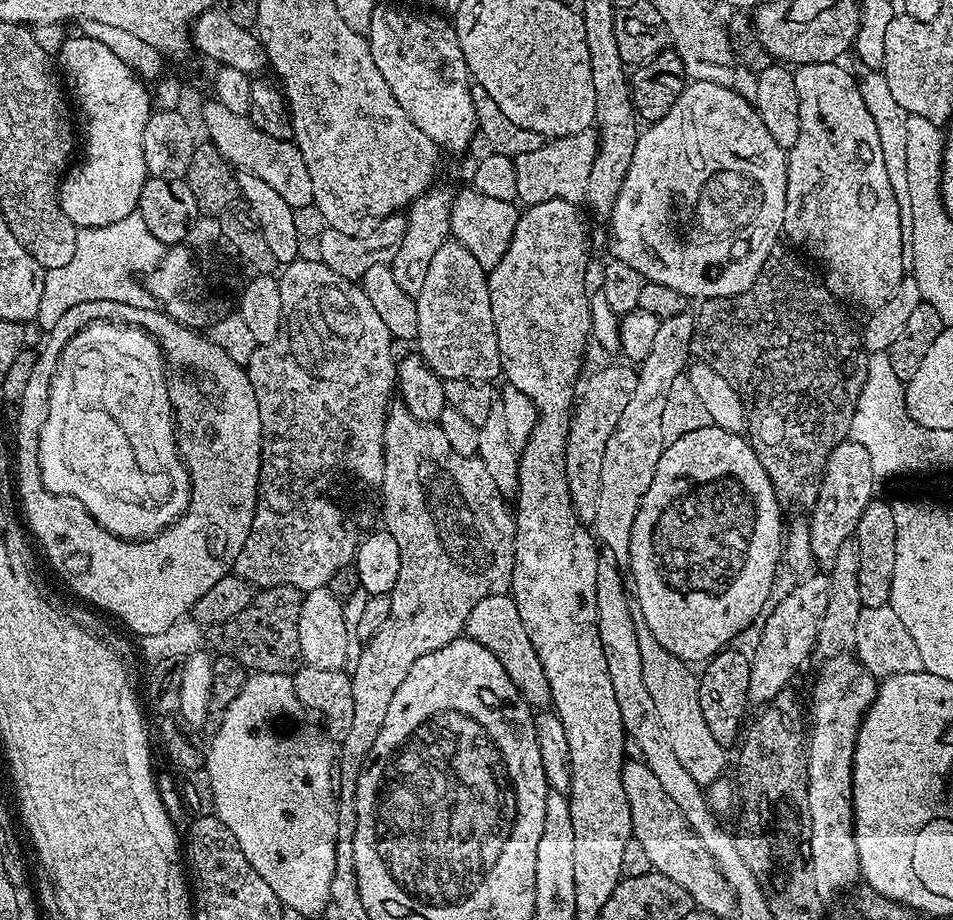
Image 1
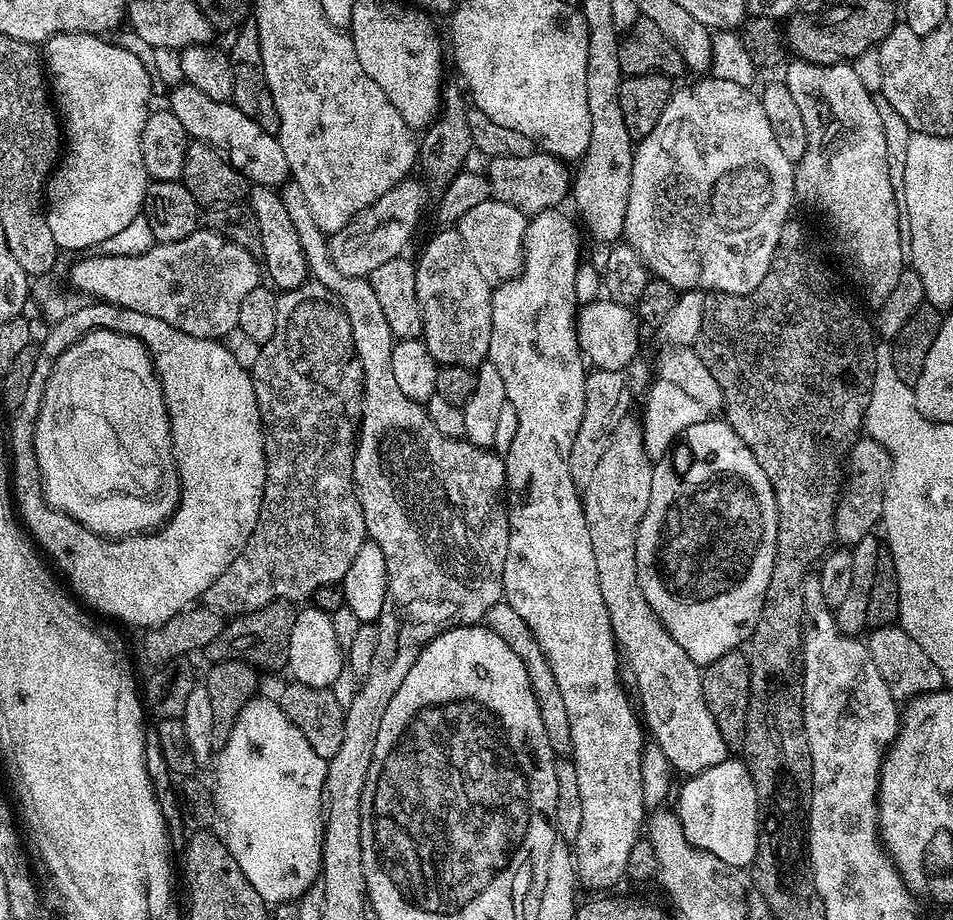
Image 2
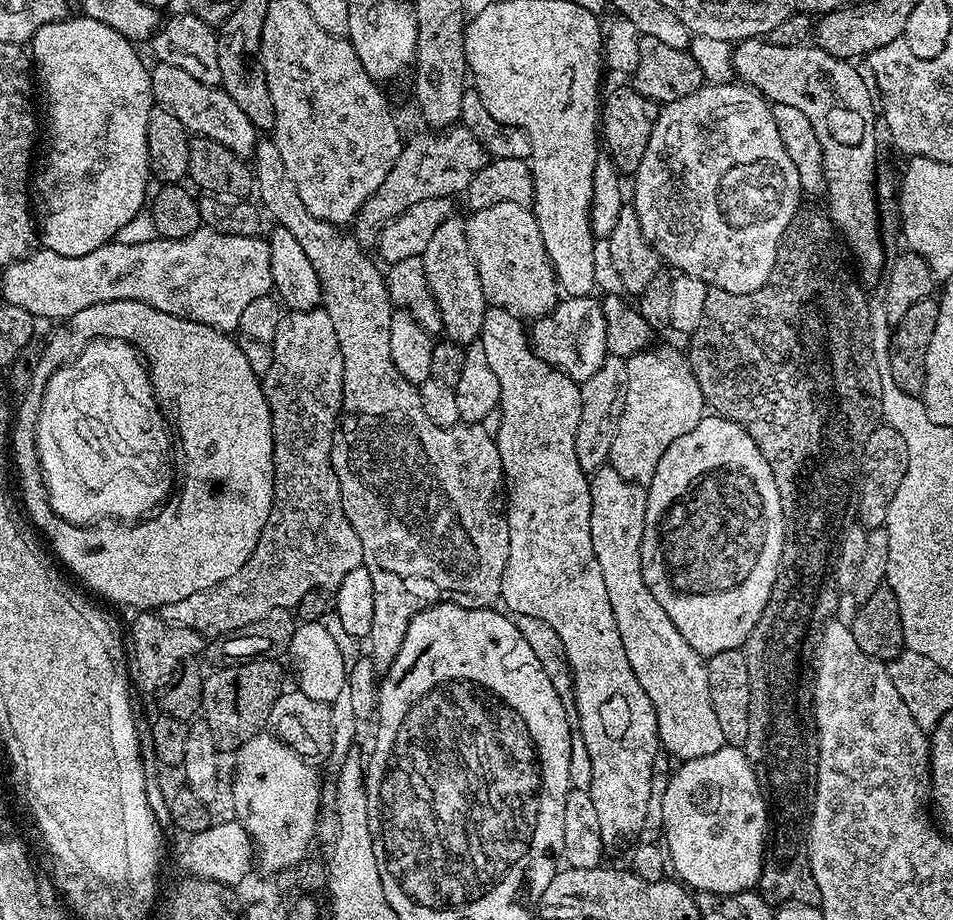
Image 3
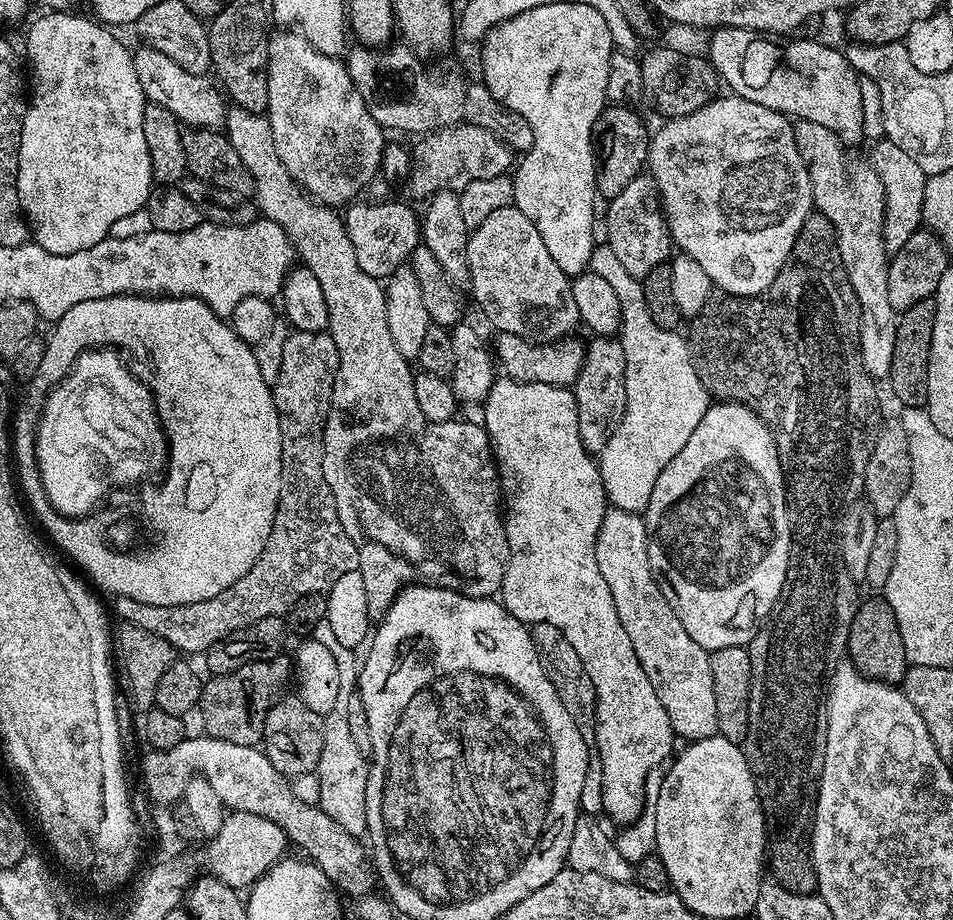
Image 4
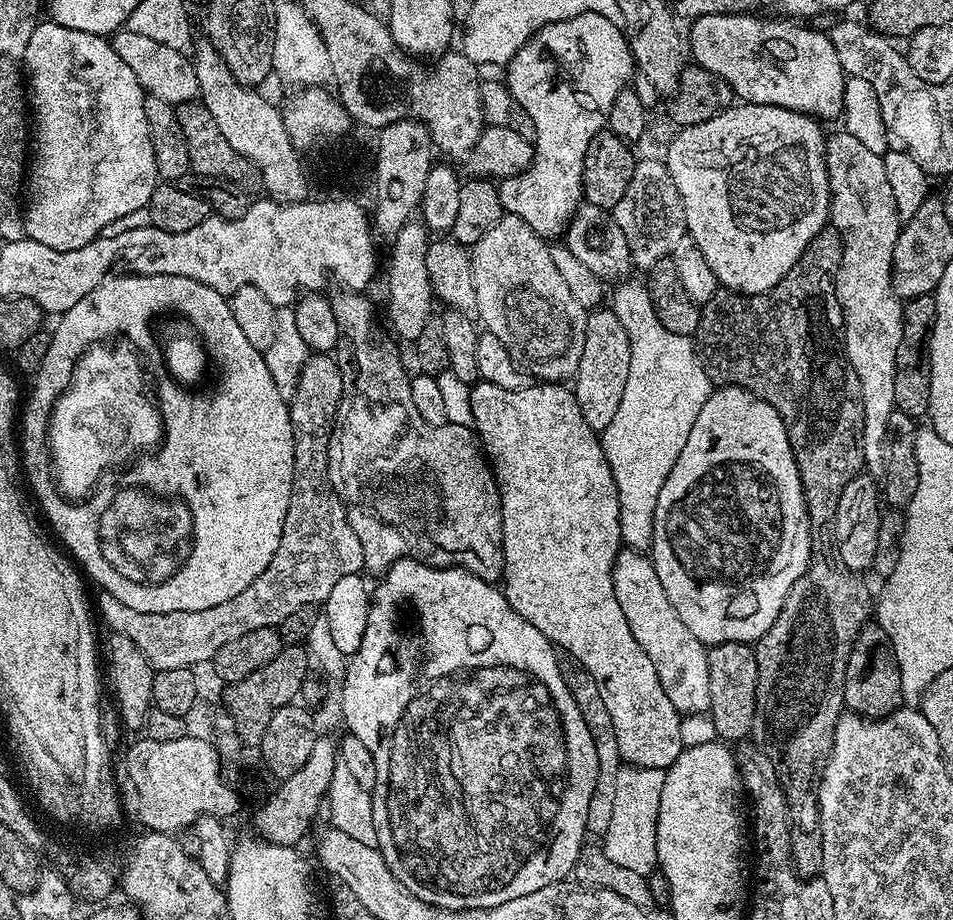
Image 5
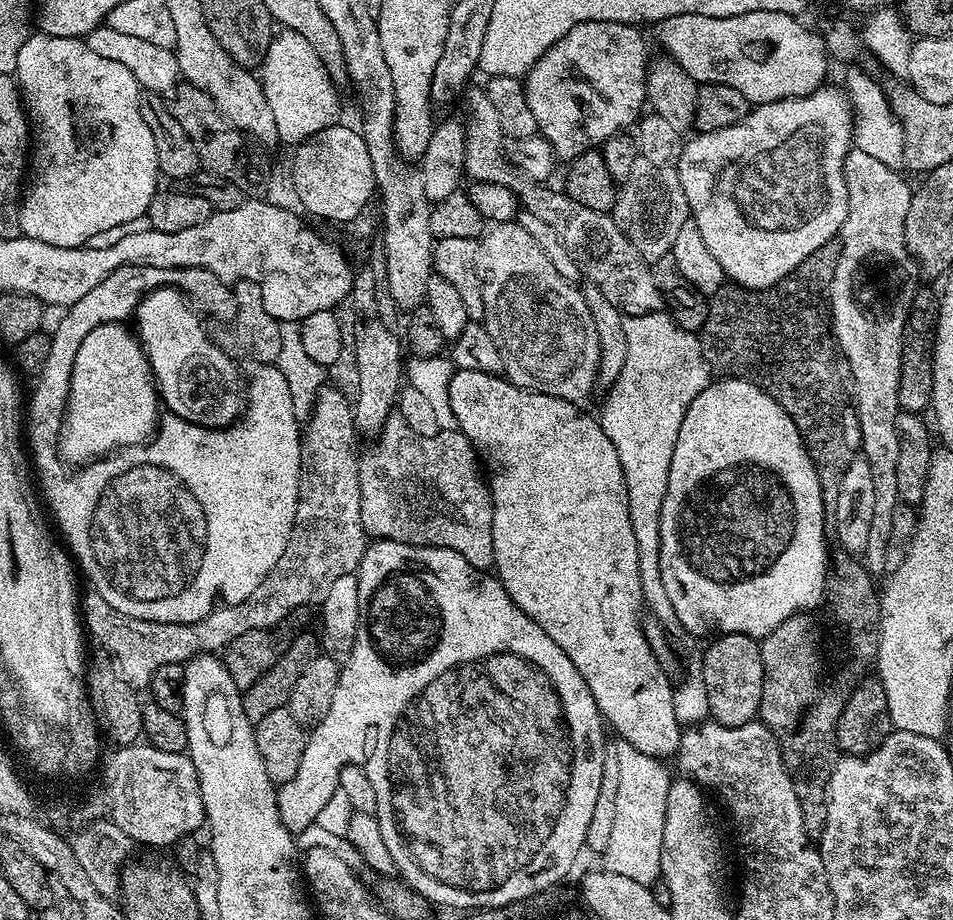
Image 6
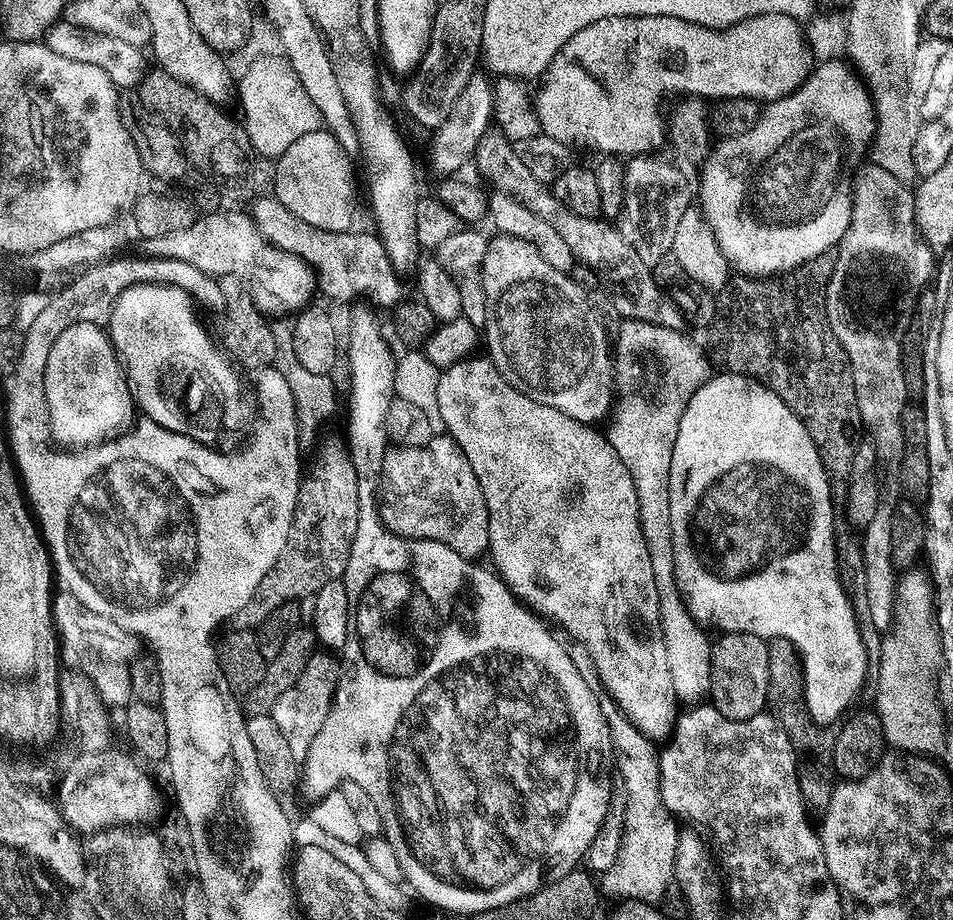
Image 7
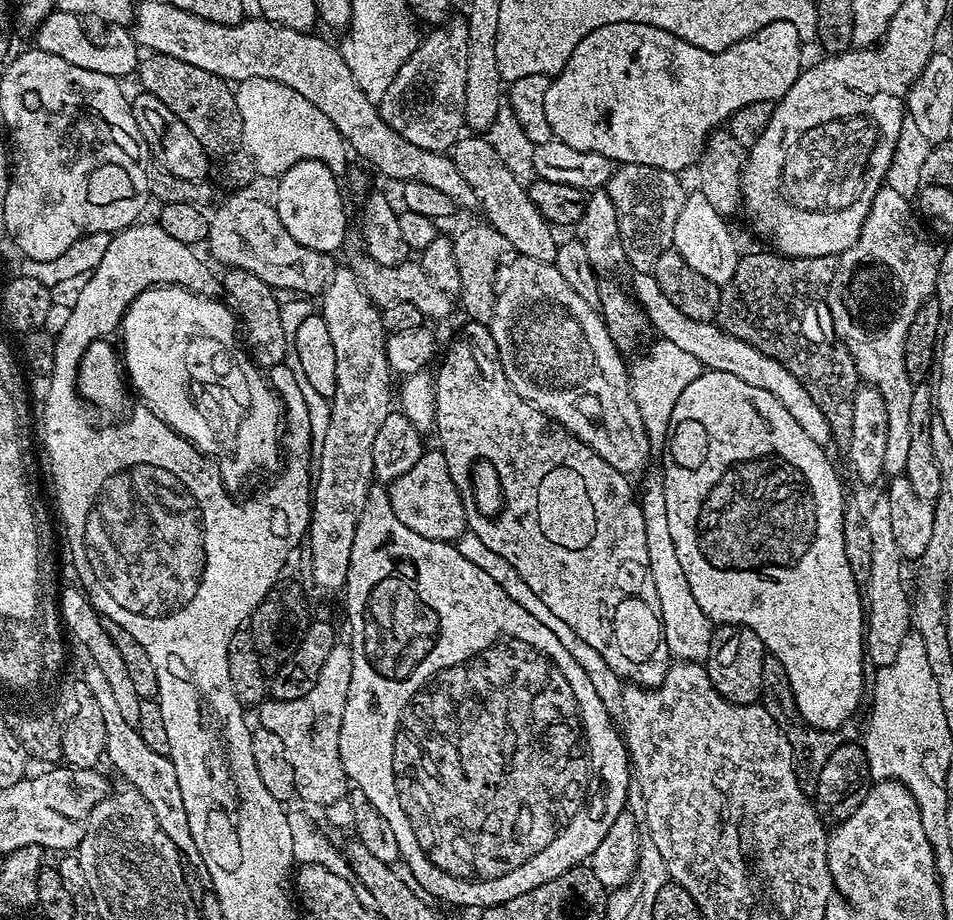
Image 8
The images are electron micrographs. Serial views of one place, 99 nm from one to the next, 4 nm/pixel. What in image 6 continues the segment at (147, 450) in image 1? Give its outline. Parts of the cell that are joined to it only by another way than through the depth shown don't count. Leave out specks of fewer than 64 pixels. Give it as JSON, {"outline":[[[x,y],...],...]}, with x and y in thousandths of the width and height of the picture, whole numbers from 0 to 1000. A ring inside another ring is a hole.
{"outline":[[[126,350],[103,354],[94,359],[86,376],[82,376],[76,415],[71,418],[69,464],[63,476],[63,495],[72,505],[92,507],[123,489],[150,484],[165,468],[166,427],[159,412],[159,402],[155,399],[155,389],[151,386],[146,368],[137,360],[134,362],[130,355]]]}

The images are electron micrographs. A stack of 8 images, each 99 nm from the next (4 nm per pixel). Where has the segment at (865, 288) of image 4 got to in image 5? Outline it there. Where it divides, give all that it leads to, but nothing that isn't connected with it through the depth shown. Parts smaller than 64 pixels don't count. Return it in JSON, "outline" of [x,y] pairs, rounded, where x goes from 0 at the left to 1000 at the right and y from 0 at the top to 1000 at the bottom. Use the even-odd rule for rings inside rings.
{"outline":[[[880,141],[868,149],[865,154],[865,171],[867,172],[867,185],[869,186],[869,201],[873,212],[873,224],[871,227],[872,247],[881,251],[881,262],[886,271],[884,272],[884,285],[877,296],[877,318],[881,325],[881,332],[886,338],[886,379],[890,386],[892,398],[896,398],[896,407],[900,407],[900,415],[905,424],[905,441],[907,442],[907,462],[905,463],[905,493],[907,495],[907,509],[910,516],[916,520],[923,520],[931,514],[932,502],[934,499],[934,483],[932,487],[932,464],[936,461],[936,452],[940,448],[940,438],[938,437],[938,407],[940,405],[940,386],[942,385],[942,372],[946,372],[946,350],[949,349],[949,330],[945,324],[938,315],[936,305],[936,286],[938,285],[938,265],[942,261],[946,240],[943,235],[942,225],[938,220],[937,208],[933,201],[933,195],[930,193],[930,186],[927,179],[927,168],[917,166],[903,154],[896,150],[890,142]]]}

